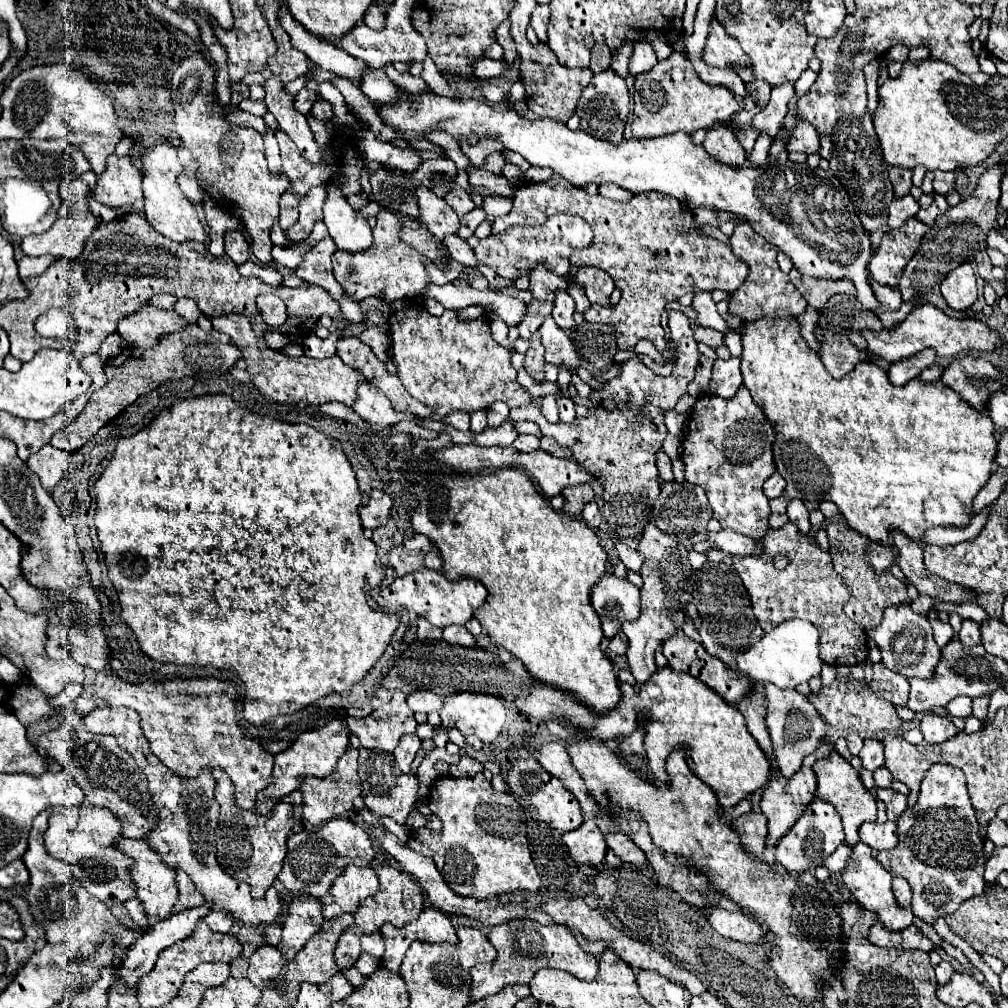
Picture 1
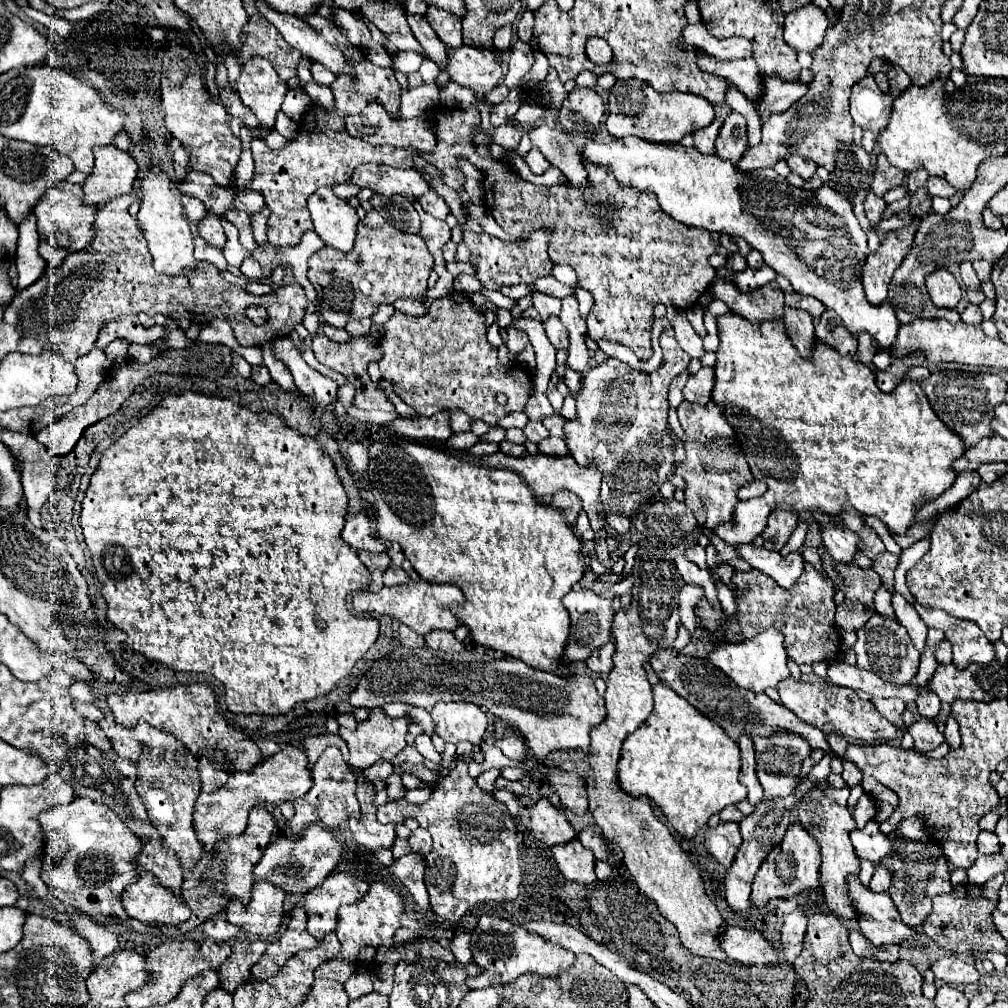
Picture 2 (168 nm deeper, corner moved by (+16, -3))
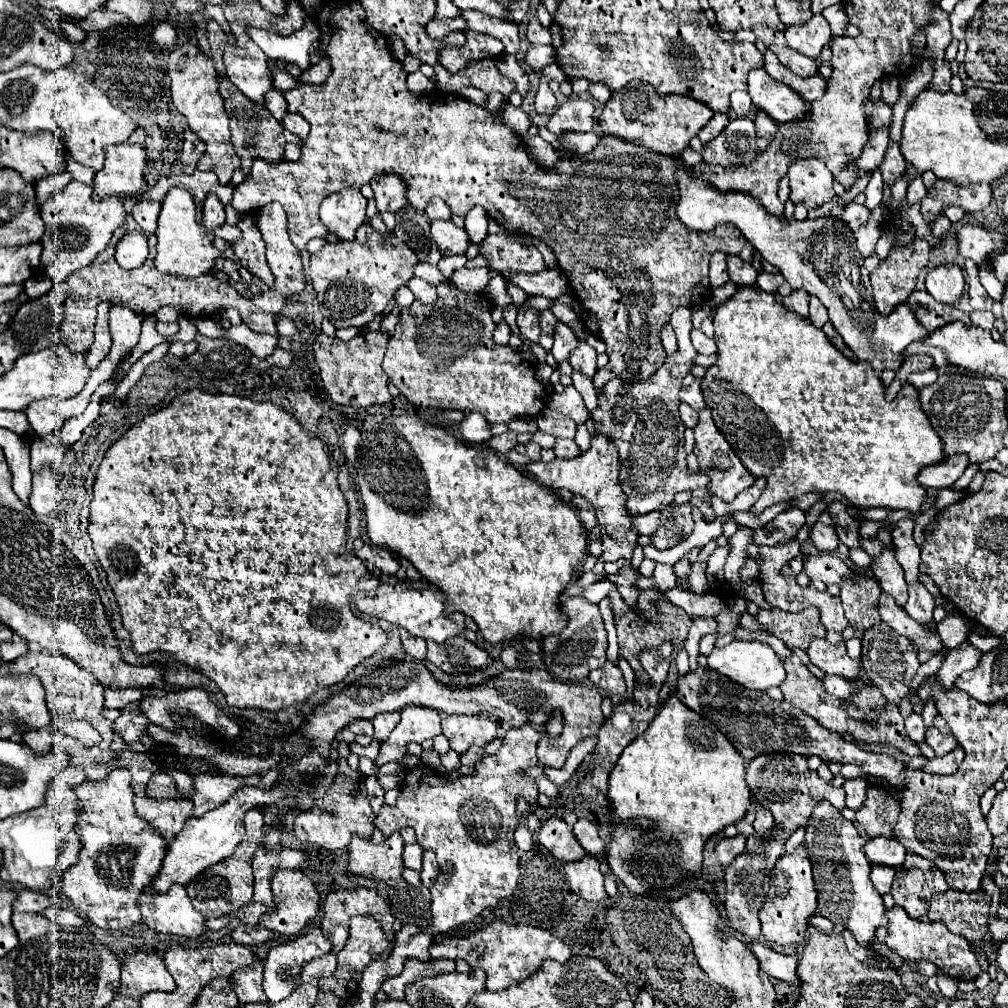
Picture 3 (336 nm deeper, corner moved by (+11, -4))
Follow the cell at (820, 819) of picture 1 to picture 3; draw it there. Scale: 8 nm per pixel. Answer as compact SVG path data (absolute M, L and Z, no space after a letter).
M797 846L791 854L783 854L773 866L771 888L759 910L759 920L763 934L777 944L793 944L805 938L805 928L809 918L817 910L817 892L811 876L811 860L805 846Z

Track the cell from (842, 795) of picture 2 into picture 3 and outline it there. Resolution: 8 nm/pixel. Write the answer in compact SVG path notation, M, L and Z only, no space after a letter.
M761 754L749 762L747 786L751 788L757 802L771 810L775 822L779 822L787 834L795 832L799 826L807 826L809 814L819 800L829 800L837 810L845 808L845 792L843 788L835 788L833 784L823 782L817 772L809 770L807 756L801 754Z

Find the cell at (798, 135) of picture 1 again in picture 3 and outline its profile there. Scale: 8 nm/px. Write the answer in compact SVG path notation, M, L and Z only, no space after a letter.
M797 160L789 166L787 176L791 180L791 200L795 204L803 202L807 208L817 208L835 196L833 176L823 160Z

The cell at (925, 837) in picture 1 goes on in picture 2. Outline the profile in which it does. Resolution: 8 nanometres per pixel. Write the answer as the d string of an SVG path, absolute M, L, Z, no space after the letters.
M918 819L902 821L900 829L888 837L892 851L888 853L888 857L880 861L892 873L892 887L888 889L888 893L896 909L900 911L902 921L916 931L920 931L922 921L928 917L932 909L932 897L952 891L952 883L948 875L948 861L942 855L942 847L940 843L926 839L926 831L922 829L924 825L920 823L922 821Z

